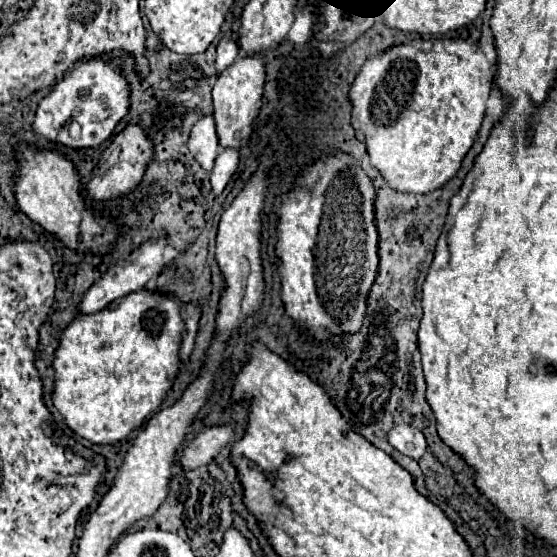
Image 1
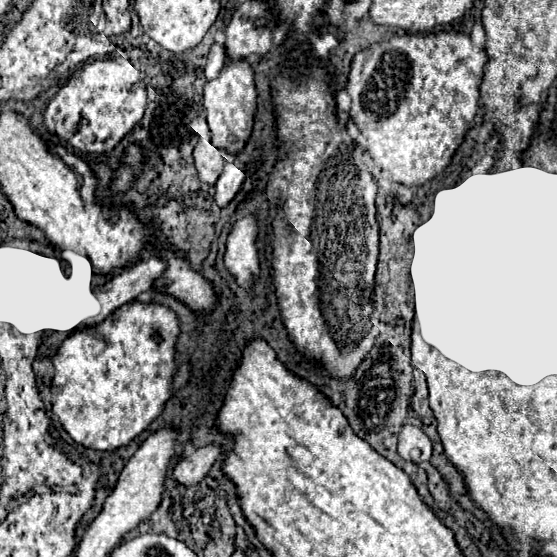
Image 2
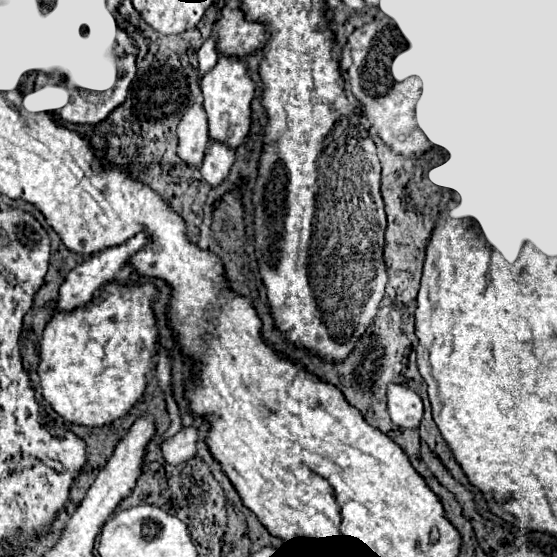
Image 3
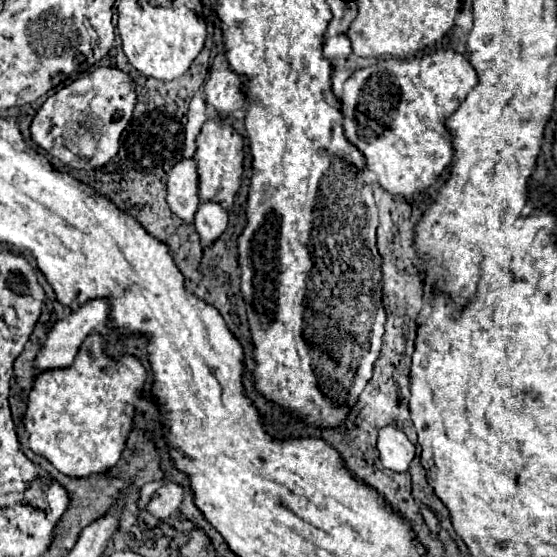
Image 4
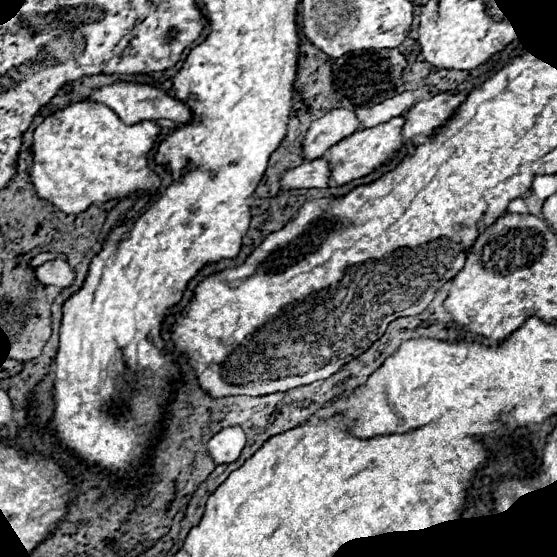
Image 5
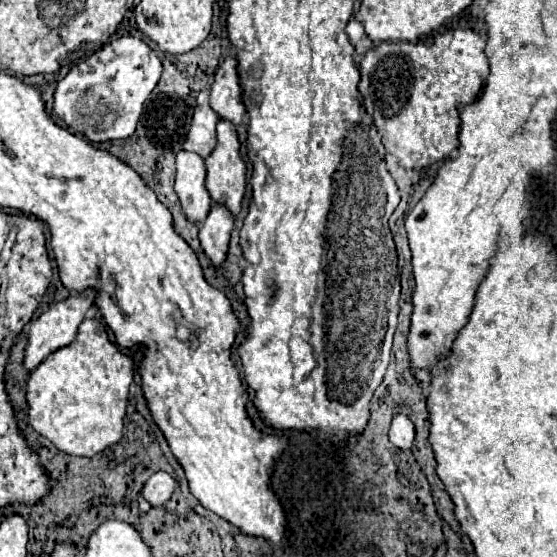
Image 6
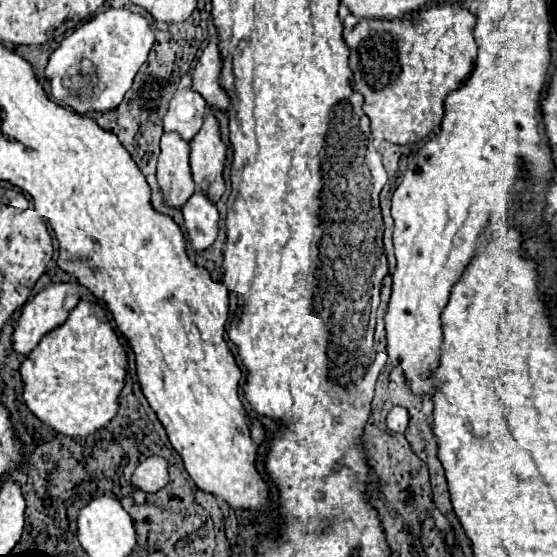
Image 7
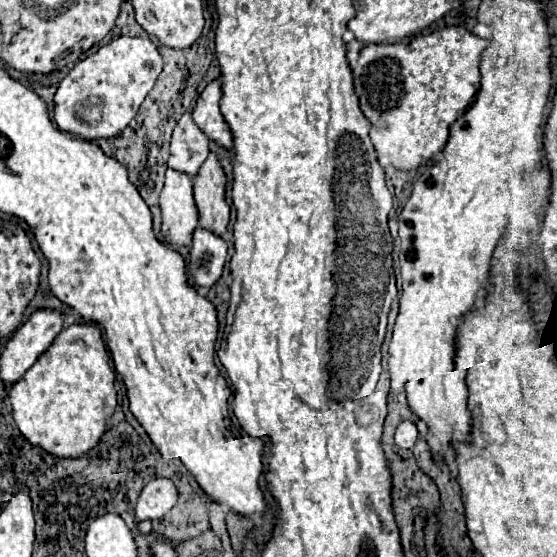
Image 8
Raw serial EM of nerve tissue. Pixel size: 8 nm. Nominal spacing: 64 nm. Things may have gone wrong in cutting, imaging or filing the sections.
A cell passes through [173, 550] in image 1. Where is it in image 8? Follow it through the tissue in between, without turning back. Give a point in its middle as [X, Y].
[109, 543]

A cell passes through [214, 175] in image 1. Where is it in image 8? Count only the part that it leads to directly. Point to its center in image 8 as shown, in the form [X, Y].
[209, 252]

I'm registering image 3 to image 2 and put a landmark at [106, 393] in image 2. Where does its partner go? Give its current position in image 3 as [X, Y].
[99, 366]

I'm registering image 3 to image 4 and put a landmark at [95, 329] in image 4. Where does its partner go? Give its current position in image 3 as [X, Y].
[102, 283]

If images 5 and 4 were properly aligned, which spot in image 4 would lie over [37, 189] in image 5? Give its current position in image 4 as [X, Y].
[77, 478]

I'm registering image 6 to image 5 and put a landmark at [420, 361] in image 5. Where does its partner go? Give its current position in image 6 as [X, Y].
[436, 223]

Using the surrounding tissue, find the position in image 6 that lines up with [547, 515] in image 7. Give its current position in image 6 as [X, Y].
[551, 529]

